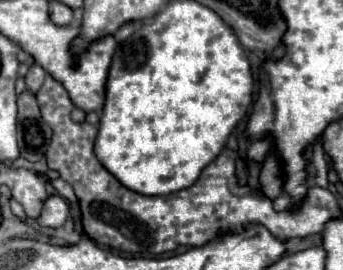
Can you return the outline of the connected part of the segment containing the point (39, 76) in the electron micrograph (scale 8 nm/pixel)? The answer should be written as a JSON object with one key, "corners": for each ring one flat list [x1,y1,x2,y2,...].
{"corners":[[33,64,33,66,29,68,27,76,25,76,27,90,29,90,29,92,33,92,33,94,37,94,37,92,39,92,39,88,41,88,41,84,43,84,43,80,45,80,45,70,43,70,41,66]]}

